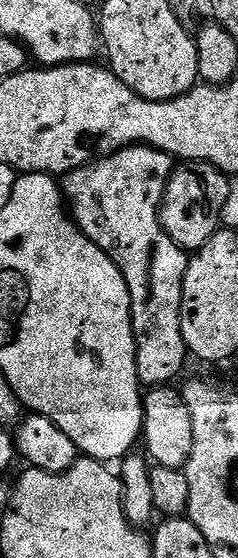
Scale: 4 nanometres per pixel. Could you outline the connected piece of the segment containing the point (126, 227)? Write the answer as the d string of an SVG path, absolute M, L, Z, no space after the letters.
M131 145L130 148L113 153L110 157L72 170L62 181L62 189L76 224L116 264L122 279L126 279L132 304L137 377L144 387L159 387L175 382L175 377L184 369L184 360L189 360L190 357L182 339L180 314L184 276L190 257L185 250L177 247L174 239L170 239L170 235L166 235L166 231L160 226L160 204L164 202L164 192L173 172L174 159L170 154L151 149L148 145Z

